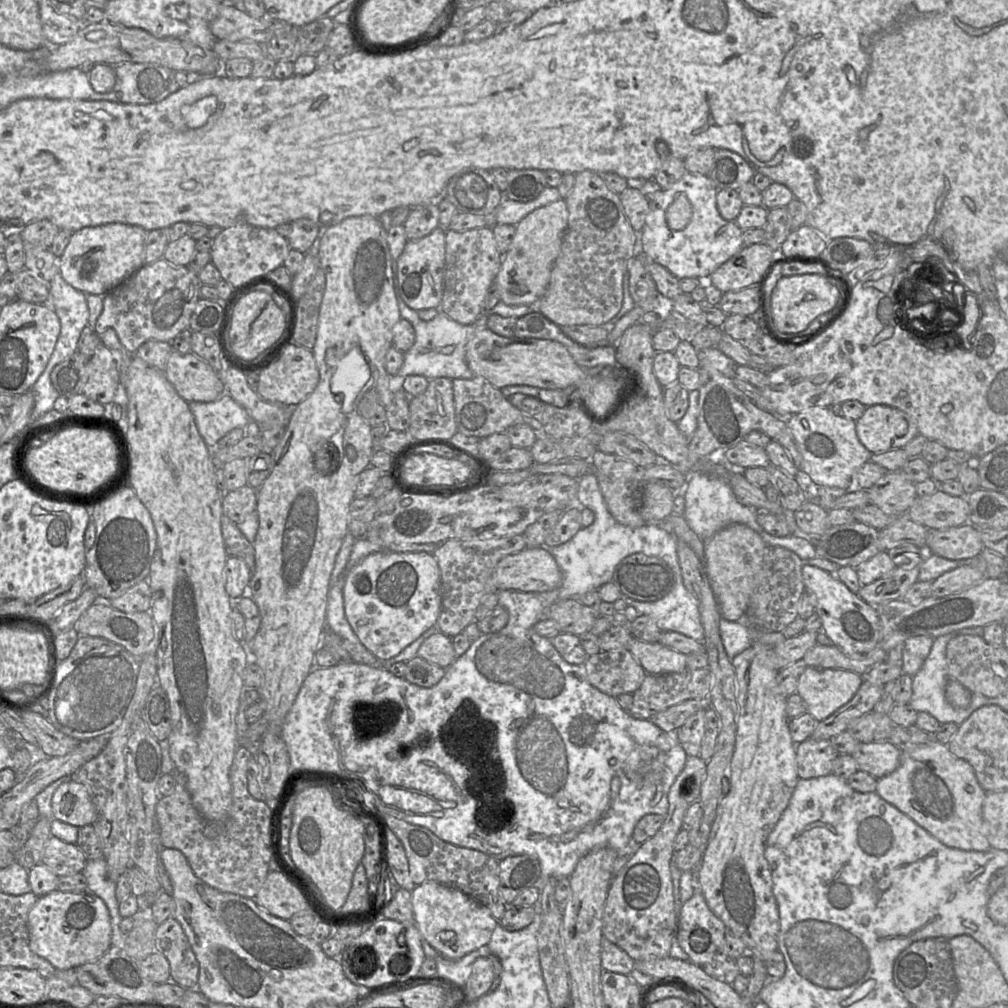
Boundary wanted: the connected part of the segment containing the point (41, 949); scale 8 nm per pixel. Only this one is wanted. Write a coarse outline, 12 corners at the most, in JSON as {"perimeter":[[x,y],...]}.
{"perimeter":[[89,889],[38,896],[30,949],[59,970],[111,947],[108,908]]}

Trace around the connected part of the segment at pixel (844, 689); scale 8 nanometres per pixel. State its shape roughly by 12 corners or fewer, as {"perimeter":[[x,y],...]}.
{"perimeter":[[807,667],[797,694],[821,722],[863,680],[848,670]]}

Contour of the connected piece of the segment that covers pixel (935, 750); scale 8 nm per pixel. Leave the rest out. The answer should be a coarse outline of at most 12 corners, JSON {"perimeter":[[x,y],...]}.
{"perimeter":[[935,739],[875,792],[948,847],[991,849],[987,792]]}

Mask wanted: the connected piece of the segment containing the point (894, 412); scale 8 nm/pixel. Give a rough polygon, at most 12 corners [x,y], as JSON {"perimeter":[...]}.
{"perimeter":[[866,407],[856,433],[872,454],[903,448],[919,434],[911,416]]}

